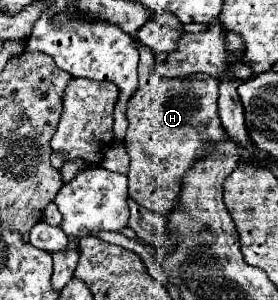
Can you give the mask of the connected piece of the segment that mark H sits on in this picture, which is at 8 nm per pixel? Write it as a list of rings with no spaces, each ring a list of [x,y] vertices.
[[[139,46],[139,54],[141,54],[141,60],[139,60],[139,86],[137,86],[135,94],[133,94],[133,96],[129,98],[129,102],[127,102],[127,122],[129,122],[129,126],[127,126],[127,134],[125,134],[125,138],[123,138],[125,150],[127,150],[129,158],[131,158],[131,168],[129,168],[129,172],[127,172],[127,178],[129,178],[129,196],[131,196],[137,204],[141,204],[141,206],[145,206],[145,208],[149,208],[149,210],[155,210],[155,212],[159,212],[159,214],[169,214],[169,212],[175,208],[175,198],[177,198],[179,192],[181,192],[181,178],[183,178],[183,174],[193,166],[193,162],[195,162],[197,158],[201,158],[203,154],[207,154],[207,152],[205,152],[207,148],[211,148],[211,146],[213,146],[215,142],[219,142],[219,140],[227,140],[225,130],[223,130],[223,126],[221,126],[221,122],[219,122],[219,116],[217,116],[219,78],[209,76],[209,74],[189,74],[189,76],[183,76],[183,78],[161,78],[161,76],[155,72],[155,54],[151,54],[151,50],[147,50],[145,46]]]

